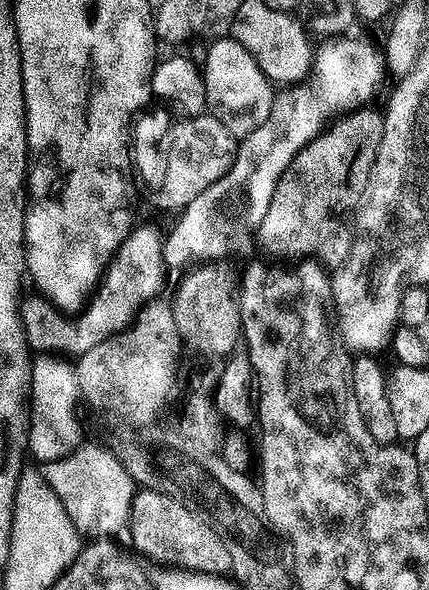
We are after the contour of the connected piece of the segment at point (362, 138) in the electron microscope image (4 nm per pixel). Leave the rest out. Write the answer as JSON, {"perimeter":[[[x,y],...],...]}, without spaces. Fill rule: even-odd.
{"perimeter":[[[364,106],[338,117],[289,162],[276,182],[265,218],[261,219],[257,233],[259,248],[263,247],[271,256],[284,256],[294,262],[314,258],[331,270],[338,269],[347,259],[353,236],[348,225],[346,228],[339,221],[339,215],[350,213],[363,199],[371,167],[377,158],[383,112],[373,109]]]}

